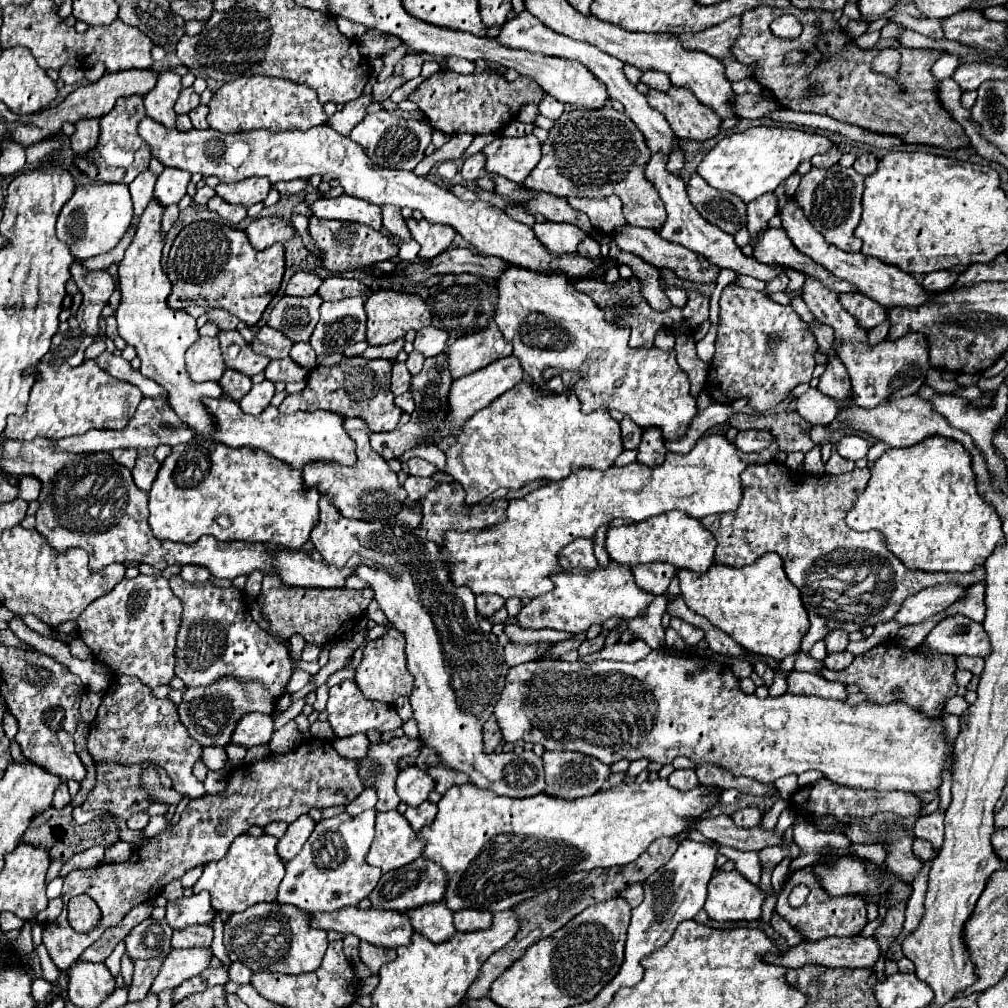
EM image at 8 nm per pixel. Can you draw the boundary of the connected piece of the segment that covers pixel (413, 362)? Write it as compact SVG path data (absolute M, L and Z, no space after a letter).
M413 351L411 355L409 355L409 359L407 359L407 369L409 369L409 373L411 375L417 375L419 371L421 371L421 367L423 367L423 361L425 361L425 357L421 355L421 353L417 353L417 351Z

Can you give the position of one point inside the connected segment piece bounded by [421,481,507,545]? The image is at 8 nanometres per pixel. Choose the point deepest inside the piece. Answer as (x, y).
(444, 509)

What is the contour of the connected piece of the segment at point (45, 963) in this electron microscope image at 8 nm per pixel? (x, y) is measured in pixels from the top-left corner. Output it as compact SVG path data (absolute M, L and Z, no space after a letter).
M40 944L36 947L36 952L39 956L41 967L42 967L42 978L49 983L56 983L59 977L59 970L52 962L45 946Z

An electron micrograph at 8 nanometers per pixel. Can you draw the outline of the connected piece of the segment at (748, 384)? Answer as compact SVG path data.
M735 283L727 285L719 299L721 305L721 325L715 341L715 357L709 365L709 375L705 383L705 391L715 401L735 401L739 397L749 397L755 413L767 413L773 405L789 397L789 391L799 383L809 383L815 367L813 353L817 351L817 343L809 325L799 319L791 305L781 305L769 299L765 293L755 289L745 289Z

